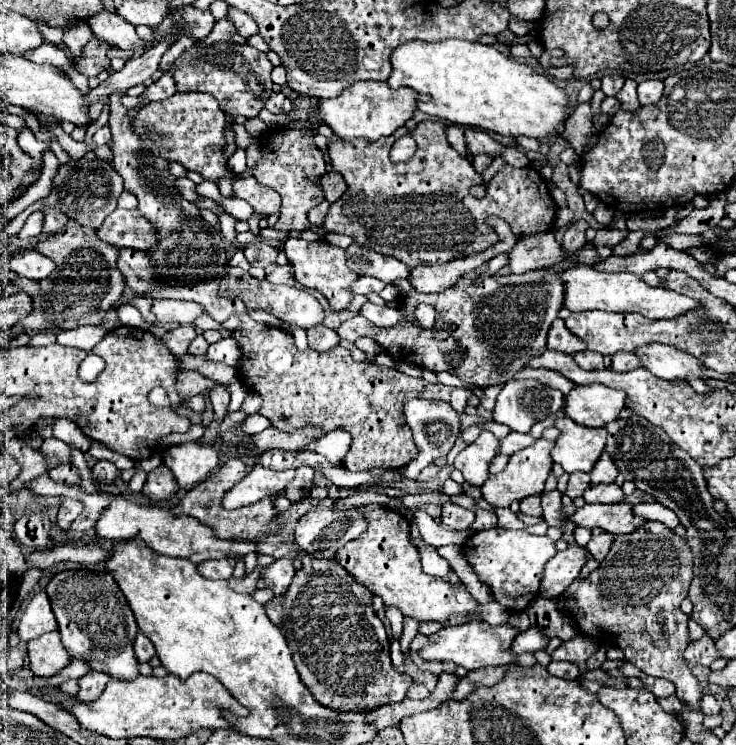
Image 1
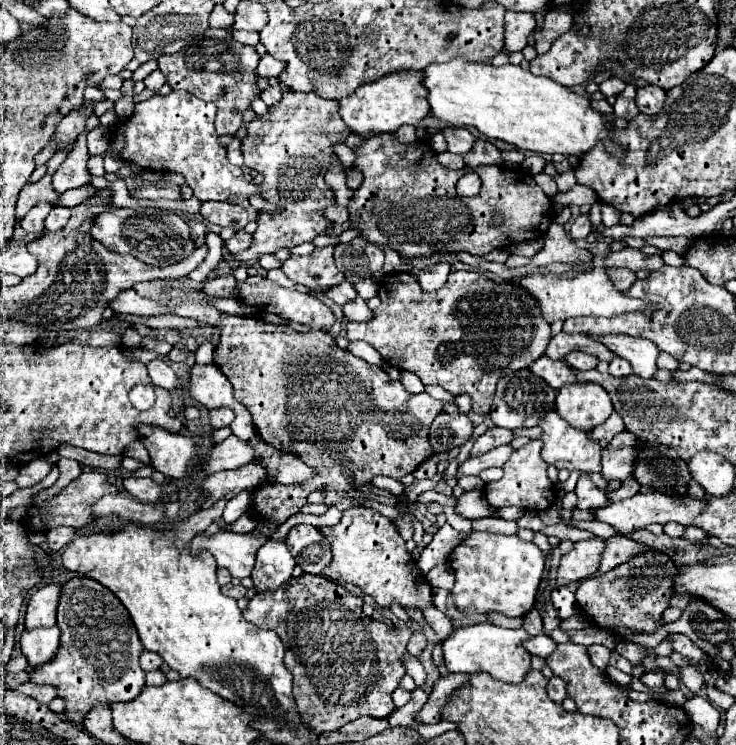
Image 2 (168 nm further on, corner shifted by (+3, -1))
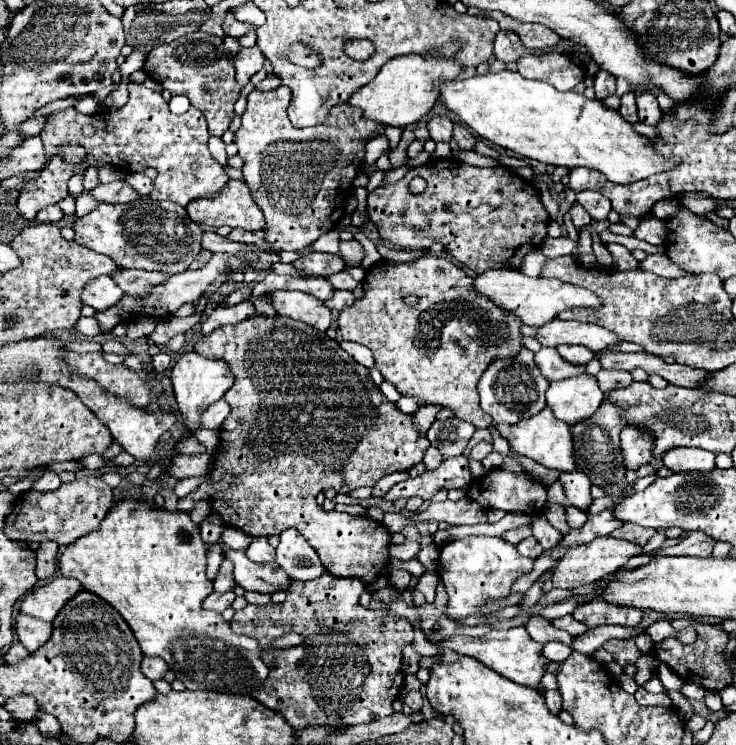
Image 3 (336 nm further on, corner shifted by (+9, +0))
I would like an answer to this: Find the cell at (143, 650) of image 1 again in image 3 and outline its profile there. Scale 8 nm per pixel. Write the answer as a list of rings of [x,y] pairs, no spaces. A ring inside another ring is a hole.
[[[144,657],[144,659],[142,659],[142,673],[144,673],[150,681],[162,679],[166,671],[168,671],[168,665],[164,663],[164,659],[160,659],[160,657]]]

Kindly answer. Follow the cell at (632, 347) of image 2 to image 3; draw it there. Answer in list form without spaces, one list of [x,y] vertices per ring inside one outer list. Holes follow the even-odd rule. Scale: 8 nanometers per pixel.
[[[552,319],[550,323],[538,327],[534,339],[538,339],[542,347],[558,347],[562,343],[568,343],[568,345],[584,345],[594,353],[604,351],[620,341],[618,335],[606,331],[604,327],[580,321],[560,321],[560,319]]]

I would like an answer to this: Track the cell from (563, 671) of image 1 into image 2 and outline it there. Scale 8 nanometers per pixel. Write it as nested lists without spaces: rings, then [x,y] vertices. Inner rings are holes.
[[[552,676],[548,680],[548,696],[554,702],[562,702],[566,698],[566,682],[560,676]]]

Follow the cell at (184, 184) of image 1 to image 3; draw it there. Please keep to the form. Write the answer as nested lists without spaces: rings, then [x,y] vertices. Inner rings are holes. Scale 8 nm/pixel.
[[[114,181],[108,185],[100,185],[100,187],[92,189],[90,195],[98,203],[130,203],[140,197],[126,181]]]

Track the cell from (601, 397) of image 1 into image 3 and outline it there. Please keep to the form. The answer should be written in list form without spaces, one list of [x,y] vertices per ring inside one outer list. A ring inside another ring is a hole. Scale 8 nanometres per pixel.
[[[582,373],[572,379],[552,381],[546,391],[546,403],[554,411],[556,419],[572,425],[578,419],[588,419],[600,407],[604,393],[600,391],[596,377]]]

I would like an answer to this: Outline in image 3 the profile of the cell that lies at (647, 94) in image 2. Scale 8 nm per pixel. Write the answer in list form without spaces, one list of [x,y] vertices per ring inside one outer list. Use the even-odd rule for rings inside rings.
[[[644,93],[644,95],[638,95],[638,117],[644,125],[652,125],[656,127],[662,119],[662,111],[658,107],[658,101],[656,101],[656,95],[652,93]]]

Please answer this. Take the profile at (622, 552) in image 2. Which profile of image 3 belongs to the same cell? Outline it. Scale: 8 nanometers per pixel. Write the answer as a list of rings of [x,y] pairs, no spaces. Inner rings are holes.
[[[688,533],[688,537],[680,539],[678,545],[674,547],[666,547],[660,549],[660,553],[656,557],[674,557],[674,555],[692,555],[692,557],[710,557],[712,549],[714,549],[714,539],[710,535],[704,533]]]

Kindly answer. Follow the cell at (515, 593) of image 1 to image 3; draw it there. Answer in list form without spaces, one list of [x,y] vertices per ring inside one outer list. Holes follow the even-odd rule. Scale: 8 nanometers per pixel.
[[[464,537],[450,541],[442,547],[438,559],[438,575],[446,587],[450,597],[448,615],[452,619],[466,617],[470,613],[480,611],[484,601],[488,599],[504,599],[510,595],[510,587],[514,581],[532,571],[534,561],[522,557],[514,545],[498,537]]]

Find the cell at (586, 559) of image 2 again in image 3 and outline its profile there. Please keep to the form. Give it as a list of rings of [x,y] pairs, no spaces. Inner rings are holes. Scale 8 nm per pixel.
[[[596,537],[588,545],[578,545],[568,549],[568,553],[558,561],[558,565],[552,571],[552,583],[556,589],[576,589],[586,583],[594,583],[600,579],[606,579],[614,571],[622,569],[630,557],[640,555],[642,547],[634,545],[626,539],[614,539],[614,537]]]

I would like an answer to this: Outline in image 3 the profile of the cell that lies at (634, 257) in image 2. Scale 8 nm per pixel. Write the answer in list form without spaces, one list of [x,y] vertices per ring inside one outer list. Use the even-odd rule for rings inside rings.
[[[650,255],[646,261],[640,263],[640,267],[656,273],[660,277],[670,277],[670,279],[688,275],[688,273],[684,273],[684,269],[676,267],[676,263],[672,263],[672,259],[668,259],[668,255]]]

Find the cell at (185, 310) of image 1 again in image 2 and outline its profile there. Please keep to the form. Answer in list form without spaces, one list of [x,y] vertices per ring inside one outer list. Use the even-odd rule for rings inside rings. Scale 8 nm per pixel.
[[[136,290],[122,292],[116,300],[110,302],[110,308],[118,314],[136,314],[136,316],[162,316],[168,314],[168,306],[160,306],[148,298],[136,294]]]

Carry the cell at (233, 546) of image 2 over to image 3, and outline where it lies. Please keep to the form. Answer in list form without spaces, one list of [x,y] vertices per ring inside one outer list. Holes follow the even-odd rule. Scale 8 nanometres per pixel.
[[[226,547],[226,557],[234,563],[234,577],[240,587],[246,591],[256,593],[276,593],[276,591],[288,591],[292,585],[292,577],[284,573],[282,567],[278,567],[274,561],[266,565],[252,563],[244,551],[232,551]]]

